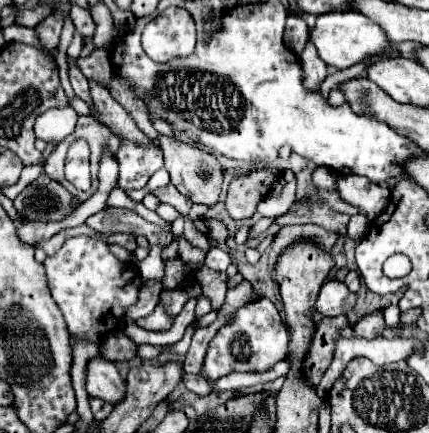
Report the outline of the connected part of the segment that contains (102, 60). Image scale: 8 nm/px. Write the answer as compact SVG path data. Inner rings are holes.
M97 49L93 51L91 57L83 59L83 57L77 57L75 59L75 65L81 69L81 73L87 77L87 79L93 79L101 85L109 85L109 79L113 75L111 71L111 59L107 57L105 51Z

